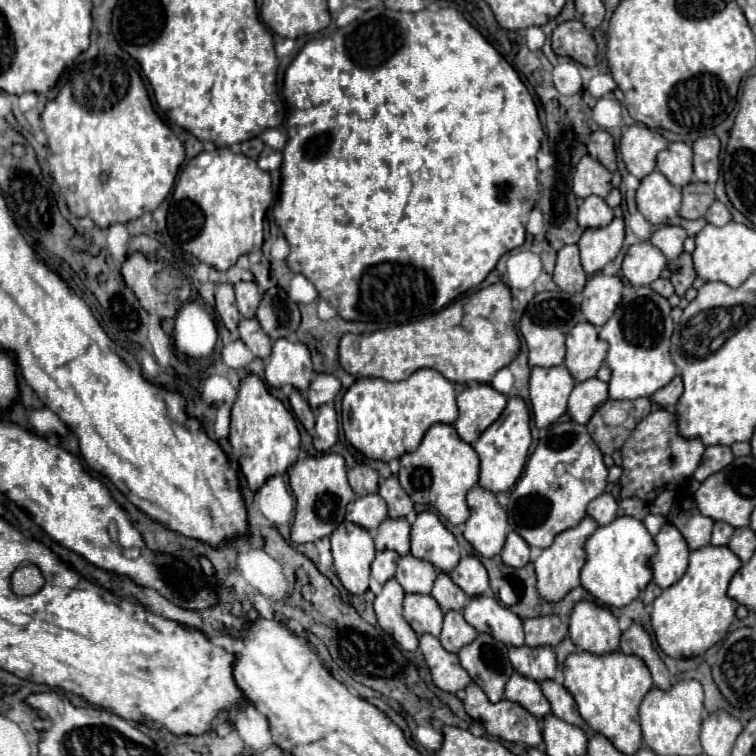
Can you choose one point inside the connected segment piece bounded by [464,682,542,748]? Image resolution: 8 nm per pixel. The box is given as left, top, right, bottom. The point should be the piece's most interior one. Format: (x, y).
(508, 721)

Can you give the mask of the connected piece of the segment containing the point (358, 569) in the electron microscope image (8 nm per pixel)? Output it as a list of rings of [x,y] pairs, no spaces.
[[[342,522],[330,542],[340,582],[350,594],[364,594],[370,584],[370,564],[376,556],[372,536],[352,522]]]

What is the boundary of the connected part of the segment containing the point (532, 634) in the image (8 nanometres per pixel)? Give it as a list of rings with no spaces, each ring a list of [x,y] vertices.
[[[546,616],[546,618],[530,618],[524,620],[524,634],[526,634],[526,646],[530,648],[556,648],[568,634],[568,624],[562,622],[558,616]]]

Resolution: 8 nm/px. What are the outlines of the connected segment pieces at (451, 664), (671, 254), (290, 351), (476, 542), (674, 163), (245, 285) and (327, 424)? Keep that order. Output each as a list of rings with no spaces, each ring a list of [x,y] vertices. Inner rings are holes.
[[[430,634],[420,636],[420,650],[430,668],[432,682],[442,692],[456,694],[458,690],[464,690],[472,682],[470,676],[466,674],[466,670],[460,666],[458,656],[442,650],[442,644],[438,638],[434,638]]]
[[[662,226],[650,236],[650,244],[654,244],[666,258],[678,258],[682,254],[682,244],[686,238],[686,230],[680,226]]]
[[[280,338],[272,346],[272,356],[266,364],[266,384],[282,388],[290,384],[298,392],[304,392],[312,382],[314,370],[310,352],[302,342],[290,342]]]
[[[474,486],[468,492],[466,502],[470,516],[464,522],[464,538],[484,558],[500,554],[508,534],[508,520],[506,512],[496,502],[496,496],[480,486]]]
[[[672,142],[658,154],[658,172],[662,172],[670,184],[682,188],[692,182],[692,148],[684,142]]]
[[[238,282],[234,284],[234,290],[236,290],[236,302],[242,318],[254,318],[262,298],[256,282]]]
[[[326,404],[318,410],[314,432],[316,432],[314,434],[314,448],[318,452],[328,452],[336,444],[336,440],[338,440],[338,418],[336,418],[336,412],[330,404]]]

